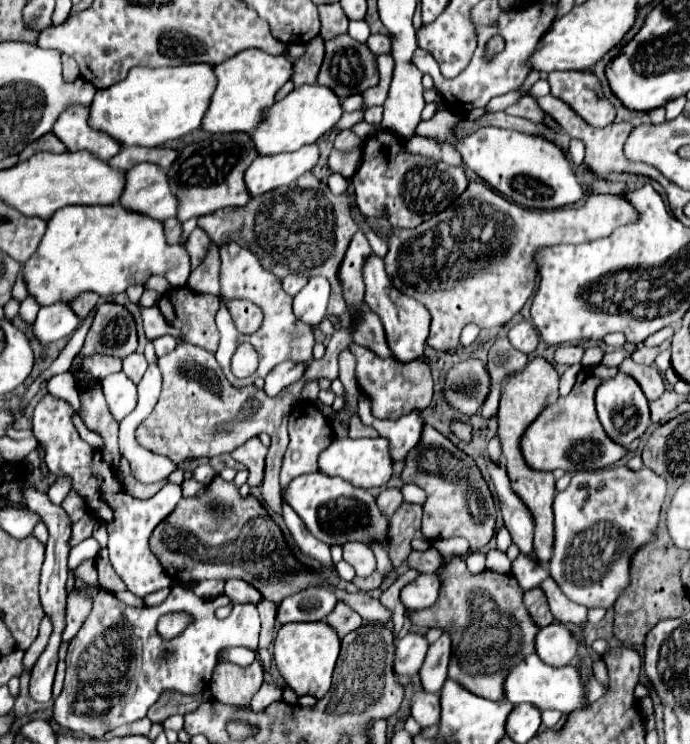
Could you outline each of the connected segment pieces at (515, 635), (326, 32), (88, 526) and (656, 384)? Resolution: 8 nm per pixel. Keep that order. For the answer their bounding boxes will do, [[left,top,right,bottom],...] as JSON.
[[408,556,538,700],[318,4,348,40],[70,513,96,548],[620,342,666,402]]

